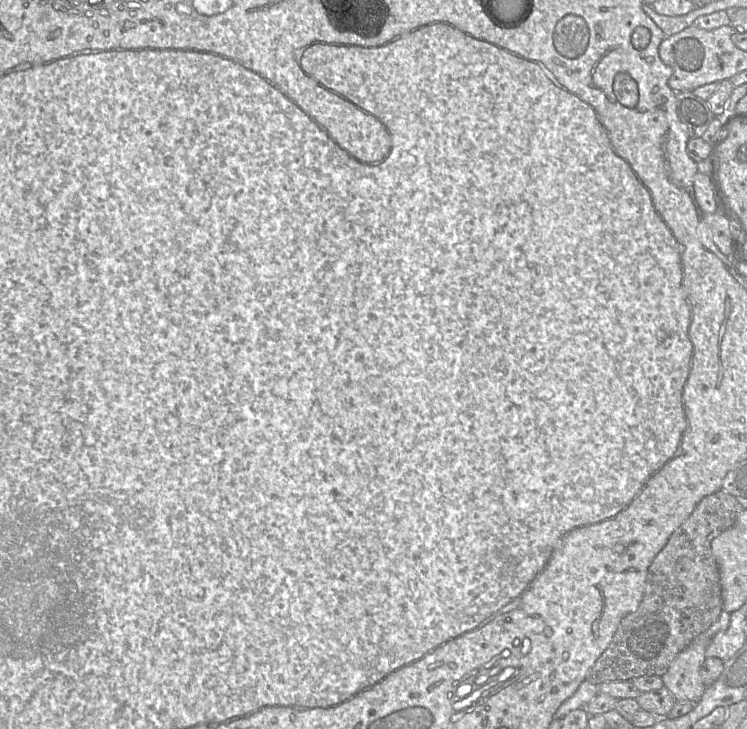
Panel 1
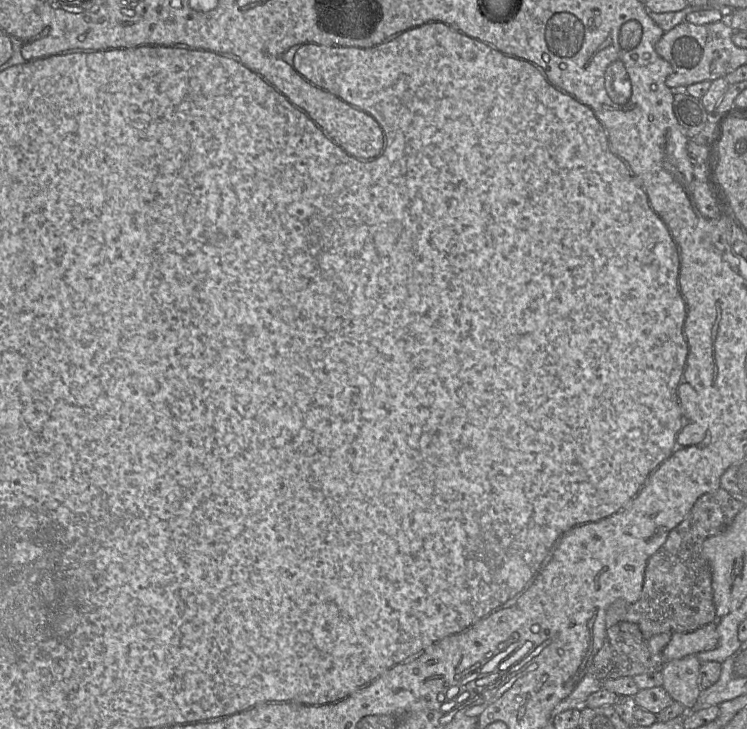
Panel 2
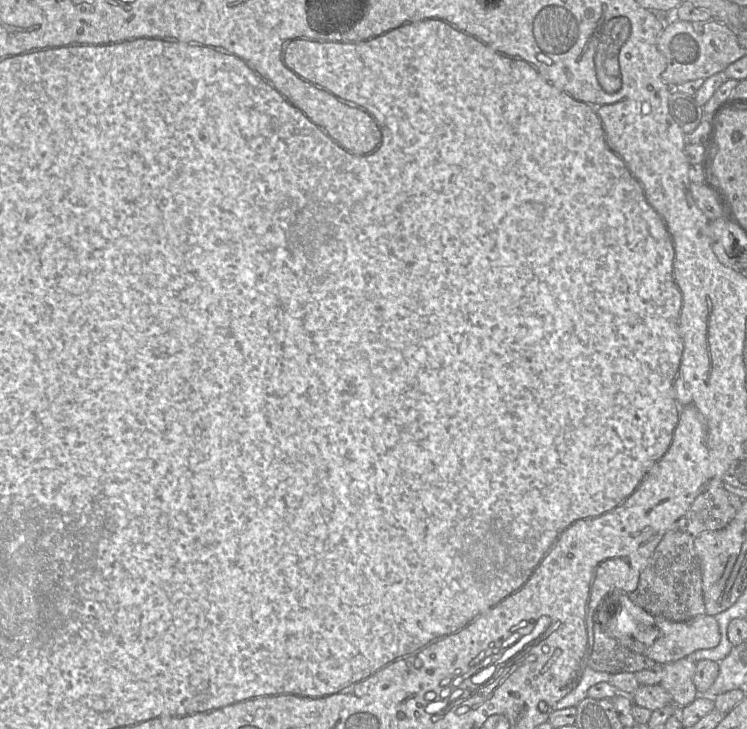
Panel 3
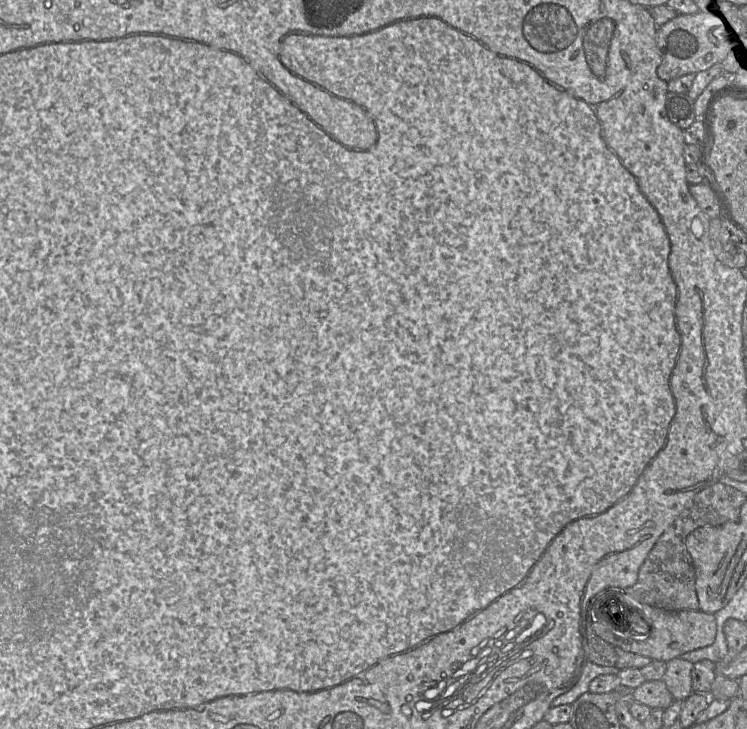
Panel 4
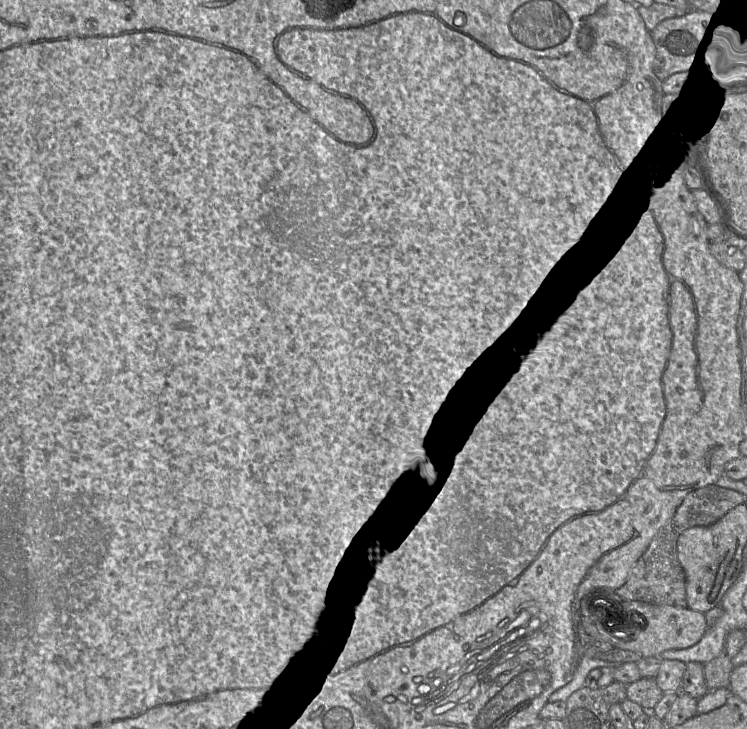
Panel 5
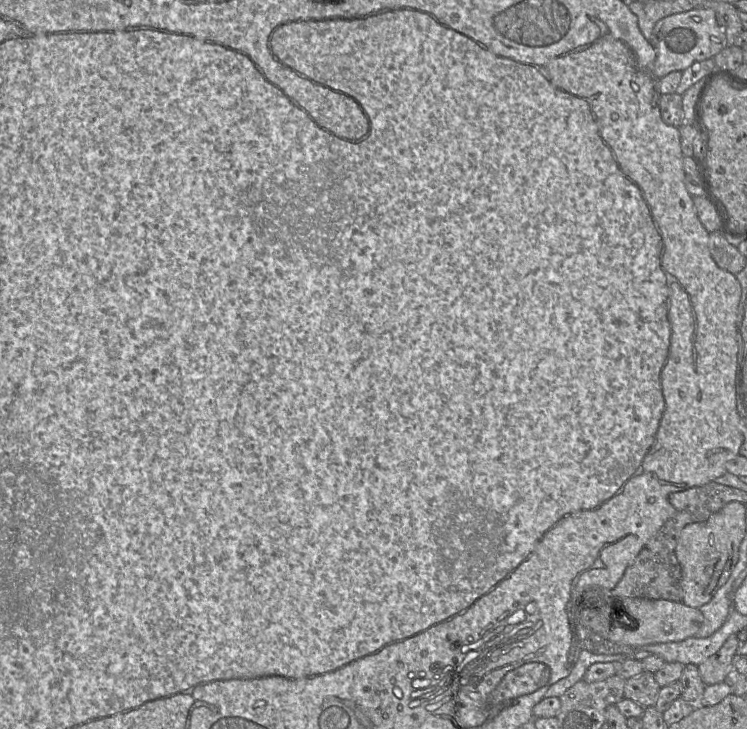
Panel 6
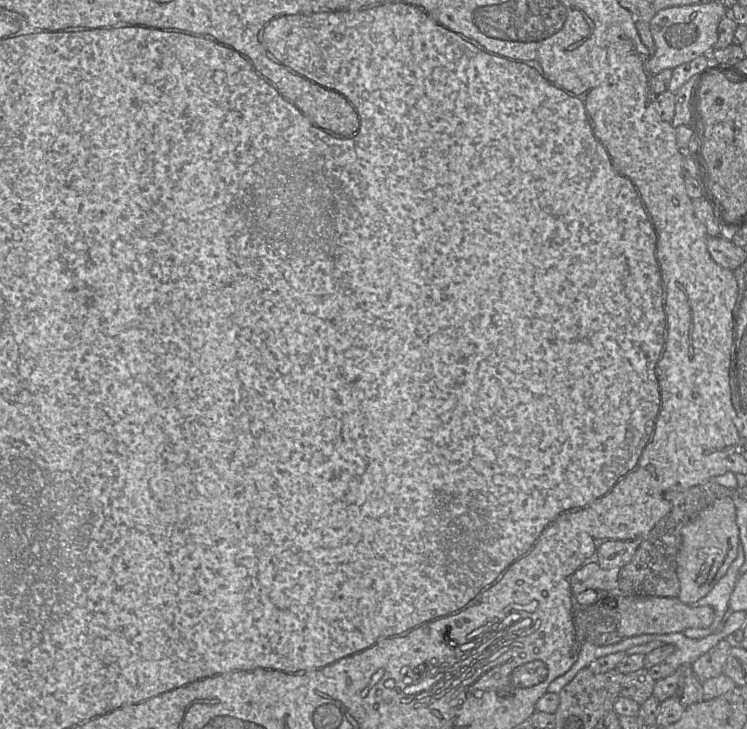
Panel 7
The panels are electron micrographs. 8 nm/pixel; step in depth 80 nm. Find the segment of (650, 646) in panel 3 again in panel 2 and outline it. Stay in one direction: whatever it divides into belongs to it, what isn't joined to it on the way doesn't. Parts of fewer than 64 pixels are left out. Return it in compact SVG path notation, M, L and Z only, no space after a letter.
M708 623L694 631L673 633L662 650L665 662L716 648L719 643L717 623Z

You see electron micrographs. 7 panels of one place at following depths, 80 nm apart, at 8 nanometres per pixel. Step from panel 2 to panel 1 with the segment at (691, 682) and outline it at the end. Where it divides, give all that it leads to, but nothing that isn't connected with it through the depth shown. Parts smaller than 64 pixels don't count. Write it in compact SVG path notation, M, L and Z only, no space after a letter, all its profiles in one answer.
M723 610L717 621L681 651L662 674L664 686L676 701L696 704L701 699L706 688L700 677L705 650L716 633L727 630L730 614Z

